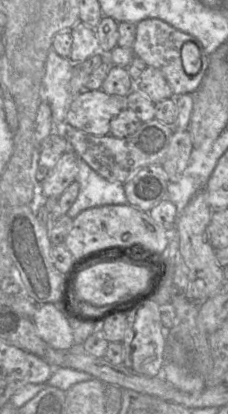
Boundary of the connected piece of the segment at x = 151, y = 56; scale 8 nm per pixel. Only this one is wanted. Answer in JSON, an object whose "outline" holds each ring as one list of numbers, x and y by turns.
{"outline":[[147,18,141,20,136,24,136,31,135,42,132,46,134,55,141,58,147,66,155,67,162,72,172,89,174,97,186,93,195,94,208,69,209,56,202,49,202,67,200,71,196,74,189,74,183,67,181,49,186,42,197,39,157,18]]}

